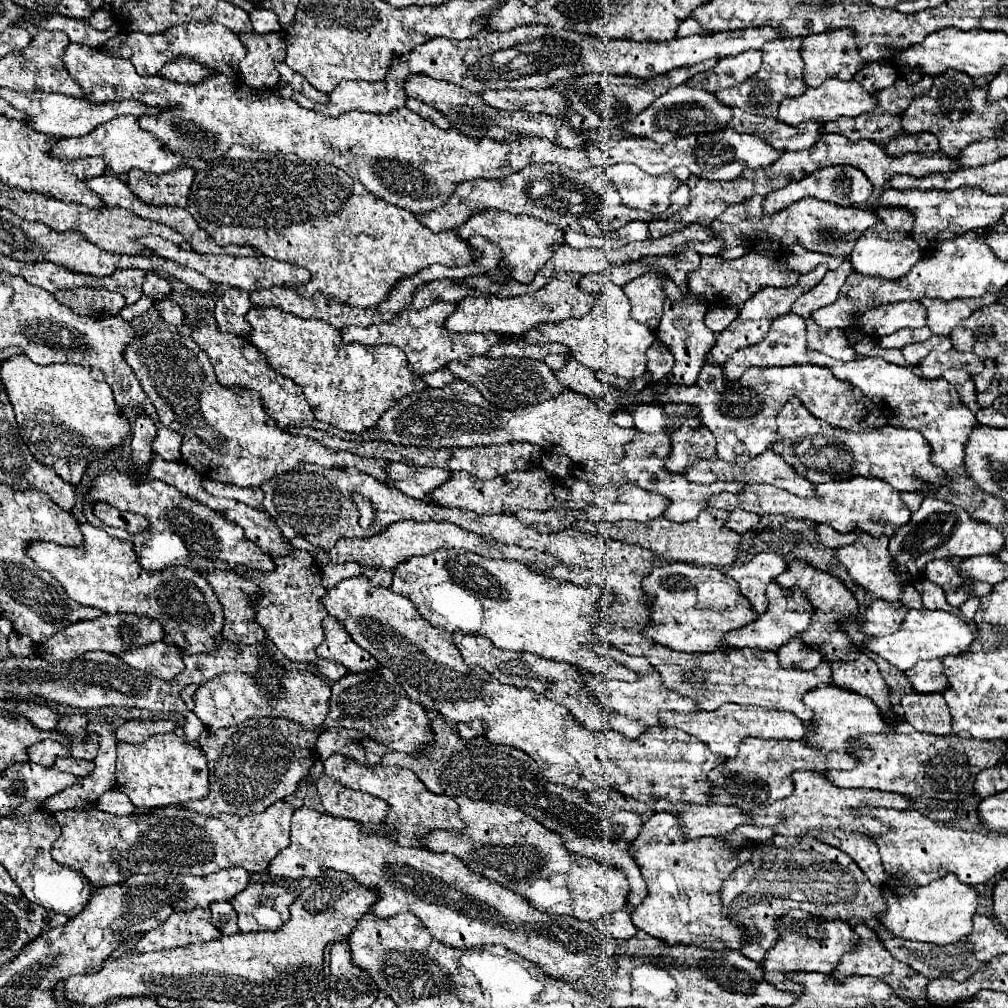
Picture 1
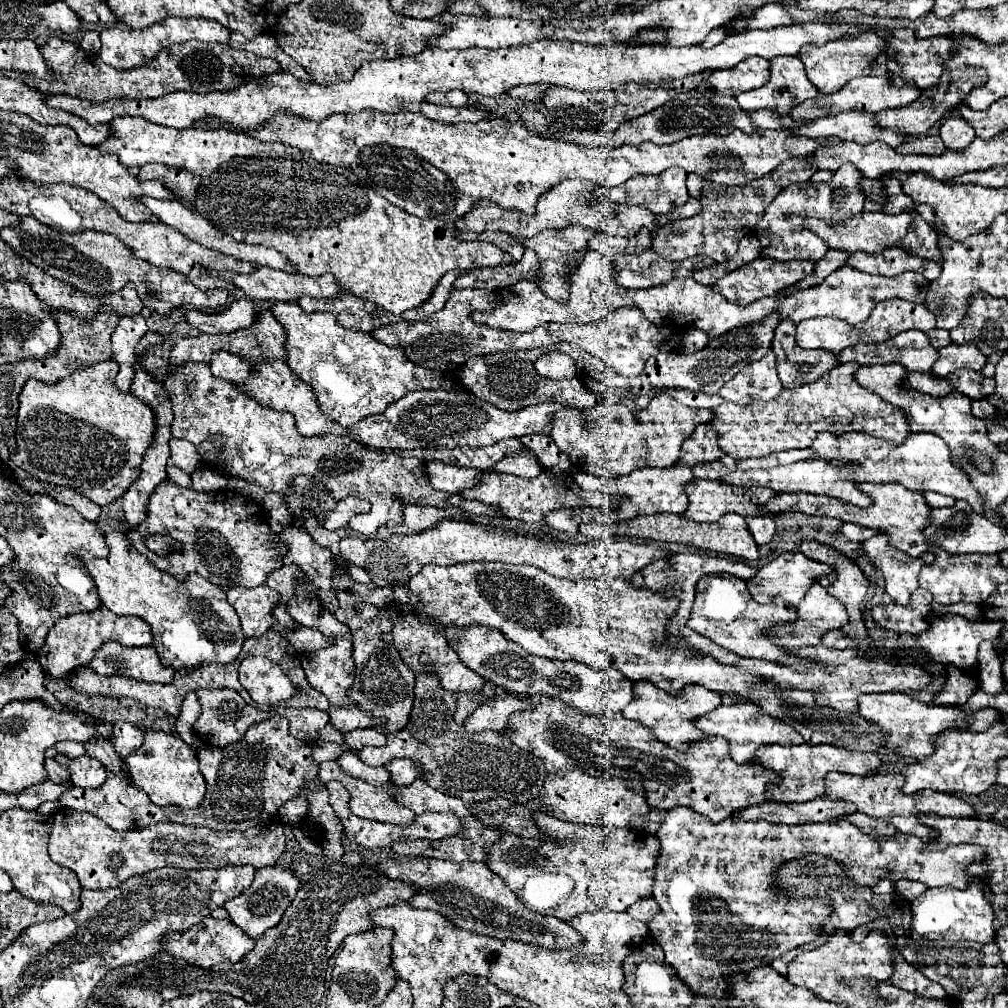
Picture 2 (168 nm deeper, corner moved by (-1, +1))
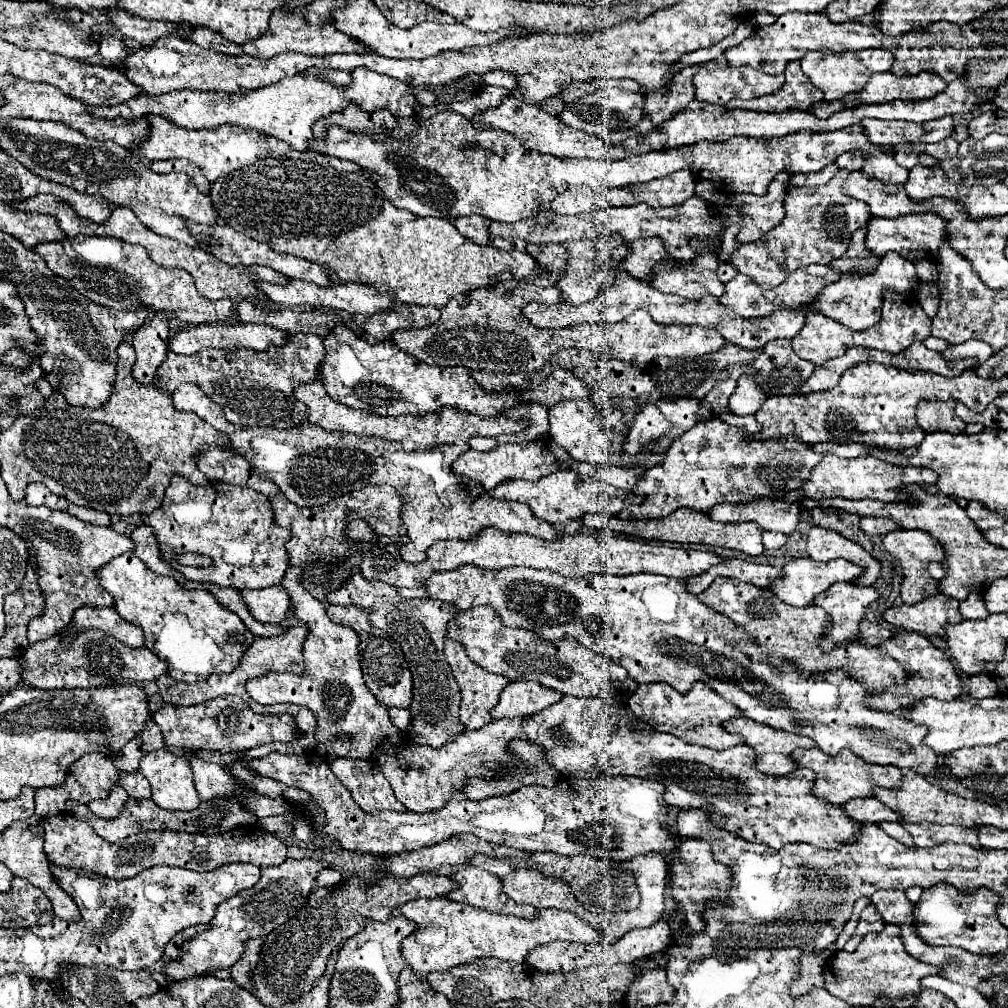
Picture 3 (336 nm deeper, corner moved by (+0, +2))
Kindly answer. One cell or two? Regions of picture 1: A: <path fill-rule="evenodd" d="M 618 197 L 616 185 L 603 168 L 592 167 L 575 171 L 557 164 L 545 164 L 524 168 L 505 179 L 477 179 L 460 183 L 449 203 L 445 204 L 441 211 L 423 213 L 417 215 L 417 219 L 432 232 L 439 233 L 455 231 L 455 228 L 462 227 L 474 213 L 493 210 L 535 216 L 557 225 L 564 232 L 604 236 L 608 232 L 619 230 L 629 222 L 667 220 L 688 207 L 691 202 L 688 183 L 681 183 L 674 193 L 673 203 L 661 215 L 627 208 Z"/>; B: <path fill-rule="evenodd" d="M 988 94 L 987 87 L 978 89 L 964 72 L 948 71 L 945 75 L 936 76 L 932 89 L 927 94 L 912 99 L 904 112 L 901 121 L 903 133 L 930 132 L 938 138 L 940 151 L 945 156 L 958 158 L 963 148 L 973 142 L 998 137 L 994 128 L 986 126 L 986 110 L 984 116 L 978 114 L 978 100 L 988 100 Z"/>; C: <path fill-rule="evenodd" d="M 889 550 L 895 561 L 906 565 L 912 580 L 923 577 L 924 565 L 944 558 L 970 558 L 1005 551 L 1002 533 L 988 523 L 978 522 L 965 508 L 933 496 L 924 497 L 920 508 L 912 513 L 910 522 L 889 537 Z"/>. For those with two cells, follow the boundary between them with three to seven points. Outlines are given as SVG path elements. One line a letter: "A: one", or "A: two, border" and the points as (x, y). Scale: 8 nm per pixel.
A: one
B: one
C: one

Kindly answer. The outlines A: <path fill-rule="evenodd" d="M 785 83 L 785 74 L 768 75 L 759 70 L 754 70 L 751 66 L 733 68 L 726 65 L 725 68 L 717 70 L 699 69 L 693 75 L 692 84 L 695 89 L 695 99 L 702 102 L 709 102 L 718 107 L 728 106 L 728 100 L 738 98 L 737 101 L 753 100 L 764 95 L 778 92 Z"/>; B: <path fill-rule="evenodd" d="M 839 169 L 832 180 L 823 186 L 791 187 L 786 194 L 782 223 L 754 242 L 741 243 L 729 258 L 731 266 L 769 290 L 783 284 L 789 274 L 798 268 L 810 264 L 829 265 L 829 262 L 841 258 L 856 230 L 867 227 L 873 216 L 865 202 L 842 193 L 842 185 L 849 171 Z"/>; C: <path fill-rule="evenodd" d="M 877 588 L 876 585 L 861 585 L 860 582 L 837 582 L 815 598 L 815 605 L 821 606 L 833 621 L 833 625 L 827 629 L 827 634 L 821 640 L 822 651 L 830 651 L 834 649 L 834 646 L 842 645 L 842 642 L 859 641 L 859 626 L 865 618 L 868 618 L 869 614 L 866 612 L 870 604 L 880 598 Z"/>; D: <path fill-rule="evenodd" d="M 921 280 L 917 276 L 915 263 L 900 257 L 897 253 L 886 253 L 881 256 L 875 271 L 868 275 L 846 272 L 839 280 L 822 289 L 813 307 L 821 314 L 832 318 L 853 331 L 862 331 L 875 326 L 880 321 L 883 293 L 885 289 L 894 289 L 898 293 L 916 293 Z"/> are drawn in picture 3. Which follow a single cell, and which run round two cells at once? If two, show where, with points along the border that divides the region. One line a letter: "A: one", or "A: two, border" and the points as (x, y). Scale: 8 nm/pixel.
A: one
B: one
C: one
D: one

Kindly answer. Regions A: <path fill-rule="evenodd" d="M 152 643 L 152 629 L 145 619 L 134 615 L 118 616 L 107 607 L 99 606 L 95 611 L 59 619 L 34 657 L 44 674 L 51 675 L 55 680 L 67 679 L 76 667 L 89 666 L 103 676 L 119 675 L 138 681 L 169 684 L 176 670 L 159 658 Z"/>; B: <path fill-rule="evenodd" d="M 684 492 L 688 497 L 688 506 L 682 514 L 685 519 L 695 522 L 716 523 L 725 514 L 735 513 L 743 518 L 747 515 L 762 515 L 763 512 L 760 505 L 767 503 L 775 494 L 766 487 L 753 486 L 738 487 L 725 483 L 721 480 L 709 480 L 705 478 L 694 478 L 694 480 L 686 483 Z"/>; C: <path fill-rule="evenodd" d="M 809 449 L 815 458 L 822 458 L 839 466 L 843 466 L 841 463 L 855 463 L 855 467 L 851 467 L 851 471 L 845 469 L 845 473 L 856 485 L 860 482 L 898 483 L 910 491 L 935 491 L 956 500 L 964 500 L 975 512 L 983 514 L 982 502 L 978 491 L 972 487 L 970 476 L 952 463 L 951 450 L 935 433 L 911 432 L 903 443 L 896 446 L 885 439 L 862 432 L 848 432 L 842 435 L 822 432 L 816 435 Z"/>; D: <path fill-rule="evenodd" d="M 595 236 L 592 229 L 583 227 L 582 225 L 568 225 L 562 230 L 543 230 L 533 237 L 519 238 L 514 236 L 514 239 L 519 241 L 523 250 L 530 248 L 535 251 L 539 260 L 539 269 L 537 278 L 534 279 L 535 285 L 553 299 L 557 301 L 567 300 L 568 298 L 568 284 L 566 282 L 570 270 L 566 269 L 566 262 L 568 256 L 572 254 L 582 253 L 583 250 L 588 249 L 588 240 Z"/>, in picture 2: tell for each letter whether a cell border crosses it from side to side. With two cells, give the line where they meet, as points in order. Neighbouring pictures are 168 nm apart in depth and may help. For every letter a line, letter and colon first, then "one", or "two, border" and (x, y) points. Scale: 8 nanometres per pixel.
A: two, border (151, 645), (129, 647), (119, 642), (107, 641), (94, 653), (88, 665)
B: one
C: one
D: one

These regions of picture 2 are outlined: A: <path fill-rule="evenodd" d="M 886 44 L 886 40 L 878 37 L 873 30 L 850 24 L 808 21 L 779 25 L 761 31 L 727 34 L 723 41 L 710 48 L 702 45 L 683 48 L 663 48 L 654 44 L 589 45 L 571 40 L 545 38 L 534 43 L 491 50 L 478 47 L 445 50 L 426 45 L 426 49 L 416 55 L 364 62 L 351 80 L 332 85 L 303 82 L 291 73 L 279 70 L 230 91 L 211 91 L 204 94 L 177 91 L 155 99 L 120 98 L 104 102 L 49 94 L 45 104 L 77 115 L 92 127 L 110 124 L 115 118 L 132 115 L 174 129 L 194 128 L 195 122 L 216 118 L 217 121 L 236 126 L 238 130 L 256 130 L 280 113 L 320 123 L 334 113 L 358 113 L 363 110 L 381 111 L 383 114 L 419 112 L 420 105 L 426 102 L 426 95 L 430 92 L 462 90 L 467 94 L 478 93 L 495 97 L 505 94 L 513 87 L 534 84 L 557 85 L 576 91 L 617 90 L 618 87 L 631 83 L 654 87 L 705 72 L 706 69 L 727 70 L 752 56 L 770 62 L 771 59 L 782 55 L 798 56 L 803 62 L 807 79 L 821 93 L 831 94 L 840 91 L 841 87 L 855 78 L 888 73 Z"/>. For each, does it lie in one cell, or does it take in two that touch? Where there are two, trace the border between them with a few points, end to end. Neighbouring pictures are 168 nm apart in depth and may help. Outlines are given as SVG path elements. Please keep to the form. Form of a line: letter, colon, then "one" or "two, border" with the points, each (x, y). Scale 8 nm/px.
A: two, border (865, 29), (851, 37), (835, 38), (822, 45), (807, 43), (798, 52), (798, 56)

